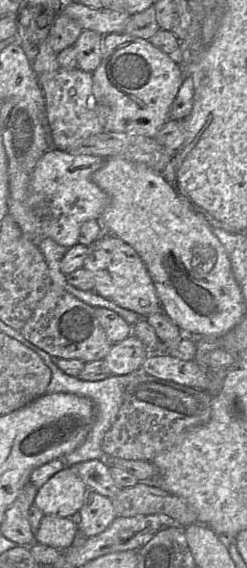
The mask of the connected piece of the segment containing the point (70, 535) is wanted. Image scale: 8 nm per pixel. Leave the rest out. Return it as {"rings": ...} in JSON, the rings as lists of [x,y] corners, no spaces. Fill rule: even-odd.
{"rings":[[[45,515],[35,532],[35,541],[65,551],[70,548],[77,530],[77,516]]]}

